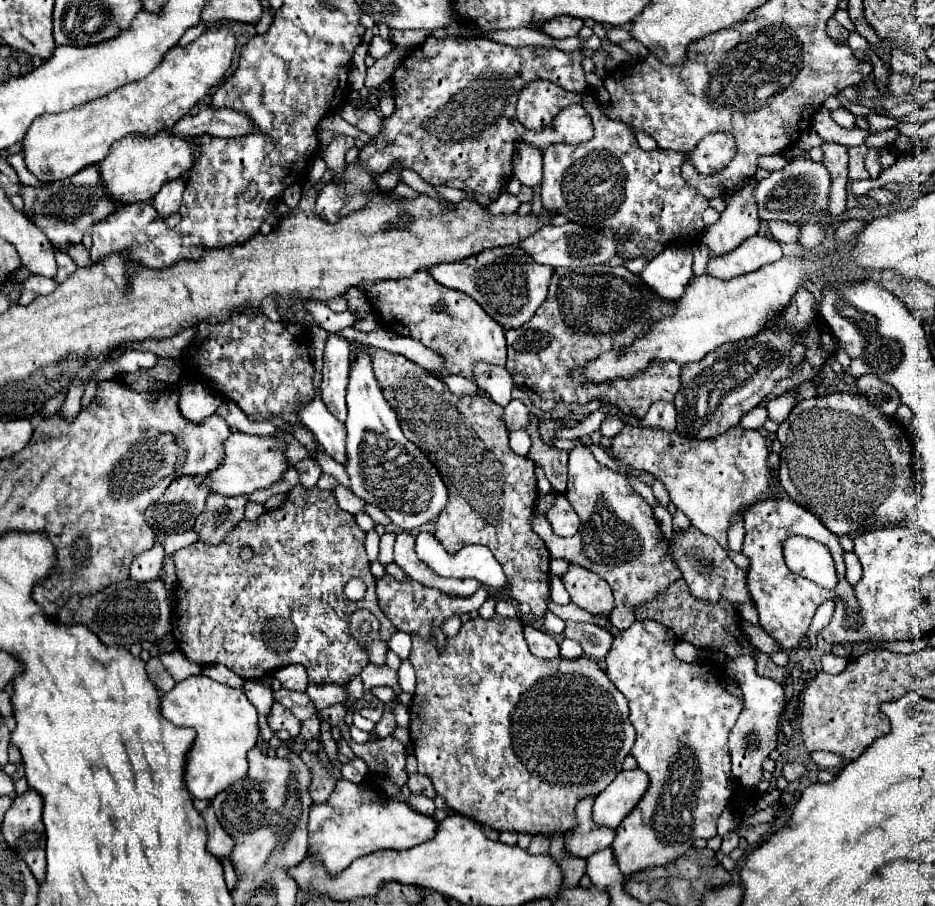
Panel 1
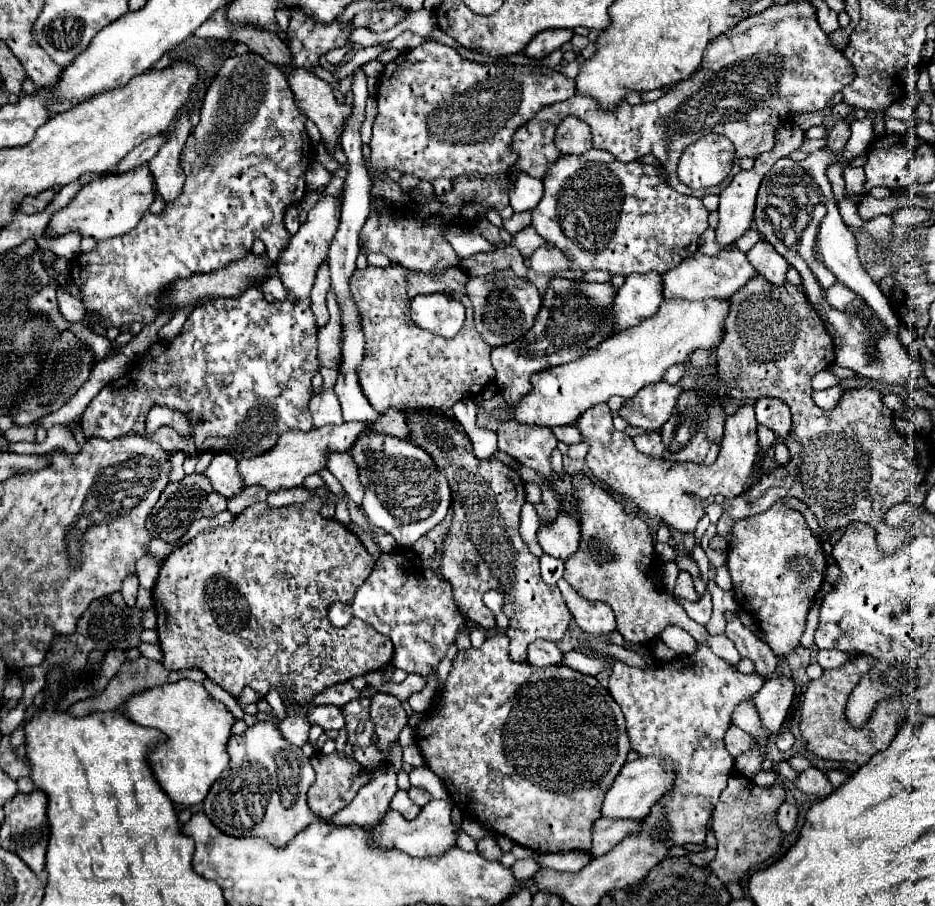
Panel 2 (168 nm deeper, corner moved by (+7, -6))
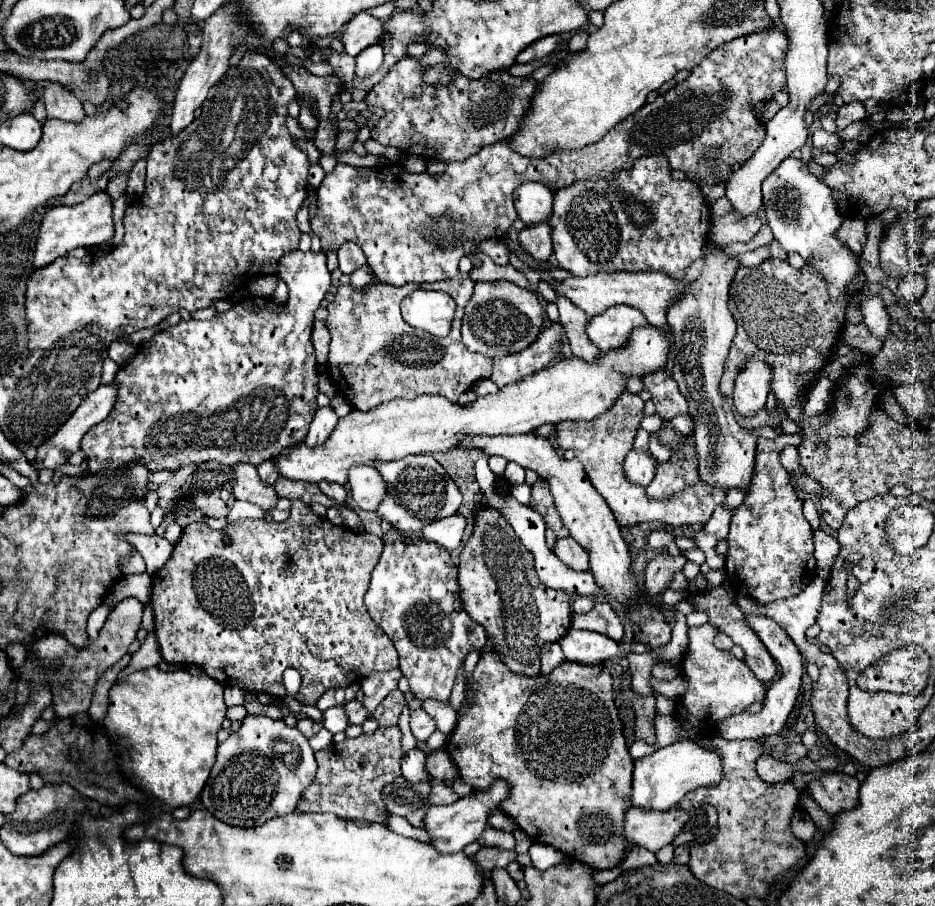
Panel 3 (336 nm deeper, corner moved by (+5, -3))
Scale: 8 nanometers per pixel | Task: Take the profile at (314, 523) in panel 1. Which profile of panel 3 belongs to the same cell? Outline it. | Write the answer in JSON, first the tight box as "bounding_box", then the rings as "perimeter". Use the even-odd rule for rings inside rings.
{"bounding_box":[150,501,398,705],"perimeter":[[[292,501],[292,511],[290,517],[284,523],[276,521],[264,521],[264,519],[242,519],[228,523],[224,529],[214,531],[208,529],[206,523],[192,523],[184,527],[180,541],[174,545],[174,551],[166,565],[154,575],[152,579],[152,595],[150,595],[150,605],[154,609],[154,623],[156,623],[156,639],[160,645],[160,653],[164,661],[182,665],[182,663],[192,663],[198,665],[206,675],[212,679],[220,681],[220,685],[230,685],[230,687],[240,687],[244,691],[252,693],[268,693],[278,699],[286,697],[286,687],[282,683],[282,673],[284,669],[292,667],[300,671],[302,675],[302,685],[298,693],[294,695],[296,701],[306,703],[306,705],[316,705],[320,695],[330,689],[330,687],[346,687],[352,683],[358,683],[372,671],[388,671],[398,667],[398,653],[392,645],[392,641],[386,637],[386,633],[370,619],[366,607],[364,607],[364,595],[368,591],[370,583],[370,573],[376,567],[378,559],[382,553],[382,539],[378,539],[372,533],[354,533],[348,527],[338,527],[332,525],[326,517],[318,517],[312,513],[312,509],[302,503],[302,501]]]}

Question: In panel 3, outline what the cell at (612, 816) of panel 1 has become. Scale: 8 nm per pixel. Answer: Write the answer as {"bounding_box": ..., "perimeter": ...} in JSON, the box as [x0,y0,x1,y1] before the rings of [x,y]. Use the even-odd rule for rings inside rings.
{"bounding_box":[632,739,722,811],"perimeter":[[[692,739],[678,741],[664,749],[656,749],[652,755],[634,761],[632,777],[632,805],[656,811],[668,811],[676,807],[690,791],[698,787],[714,787],[722,781],[722,761],[716,749],[704,749]]]}

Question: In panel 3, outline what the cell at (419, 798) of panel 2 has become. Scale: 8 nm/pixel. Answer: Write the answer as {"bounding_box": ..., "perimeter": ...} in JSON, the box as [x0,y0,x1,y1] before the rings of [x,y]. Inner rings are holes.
{"bounding_box":[430,783,460,805],"perimeter":[[[434,783],[430,799],[432,799],[434,805],[452,805],[452,801],[458,801],[460,797],[452,791],[450,785],[446,785],[446,783]]]}

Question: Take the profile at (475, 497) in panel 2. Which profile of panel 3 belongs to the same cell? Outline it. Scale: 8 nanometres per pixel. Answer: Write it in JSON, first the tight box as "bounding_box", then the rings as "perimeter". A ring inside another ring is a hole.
{"bounding_box":[458,505,570,677],"perimeter":[[[486,505],[478,509],[476,527],[470,541],[462,549],[458,571],[460,571],[458,581],[462,587],[464,609],[476,623],[486,627],[488,639],[492,641],[494,649],[500,653],[508,669],[512,673],[520,673],[526,677],[540,675],[540,657],[538,657],[540,645],[548,641],[556,643],[570,629],[570,597],[566,593],[558,593],[552,587],[546,587],[538,579],[536,569],[534,569],[534,555],[520,543],[514,529],[506,523],[506,519],[498,511]]]}

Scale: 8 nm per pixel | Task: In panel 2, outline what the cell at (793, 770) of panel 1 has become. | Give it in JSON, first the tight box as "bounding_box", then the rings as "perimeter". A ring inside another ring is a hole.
{"bounding_box":[794,768,832,798],"perimeter":[[[808,768],[804,772],[798,774],[798,778],[794,780],[794,786],[806,794],[814,794],[818,798],[826,798],[828,794],[832,794],[832,784],[828,782],[826,774],[820,772],[818,768]]]}

